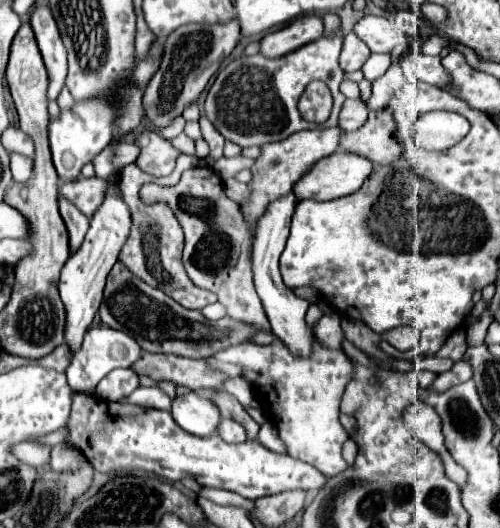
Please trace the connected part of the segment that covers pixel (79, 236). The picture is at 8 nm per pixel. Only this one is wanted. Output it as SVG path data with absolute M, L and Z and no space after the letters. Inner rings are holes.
M58 197L58 205L60 205L60 215L68 227L68 233L70 233L70 251L74 253L74 251L78 251L78 247L84 241L90 219L84 213L80 213L76 209L76 205L72 205L72 201L68 201L66 197Z

